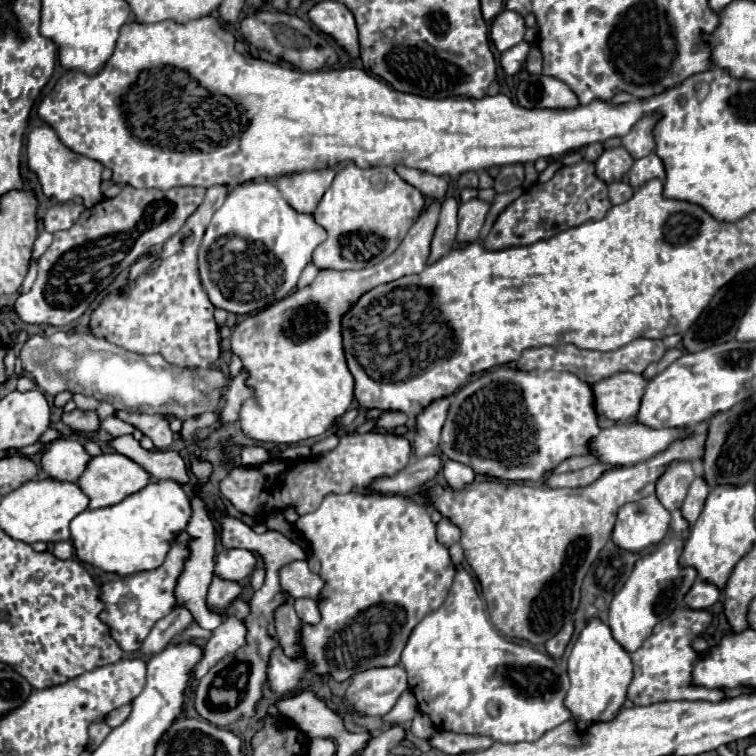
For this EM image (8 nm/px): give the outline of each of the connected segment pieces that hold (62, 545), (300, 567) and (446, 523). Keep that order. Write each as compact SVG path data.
M56 542L56 544L54 544L54 548L52 548L52 552L54 552L54 556L56 556L56 558L68 560L68 558L72 558L74 548L72 548L72 544L70 544L70 542Z
M296 560L282 566L278 570L278 576L282 590L286 590L292 598L300 598L300 596L312 596L314 600L320 598L320 590L324 582L320 580L318 574L312 574L308 570L306 560Z
M446 518L440 520L436 534L438 534L438 542L442 546L446 546L446 548L450 548L452 544L456 544L460 540L460 530L450 520L446 520Z

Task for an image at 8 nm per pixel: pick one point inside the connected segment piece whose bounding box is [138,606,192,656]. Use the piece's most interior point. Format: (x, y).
(166, 628)

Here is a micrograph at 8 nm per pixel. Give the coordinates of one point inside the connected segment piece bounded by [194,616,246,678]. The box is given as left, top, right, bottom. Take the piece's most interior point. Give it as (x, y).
(231, 634)

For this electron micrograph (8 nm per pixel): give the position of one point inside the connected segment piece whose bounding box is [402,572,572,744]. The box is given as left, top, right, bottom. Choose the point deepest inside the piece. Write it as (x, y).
(466, 677)

